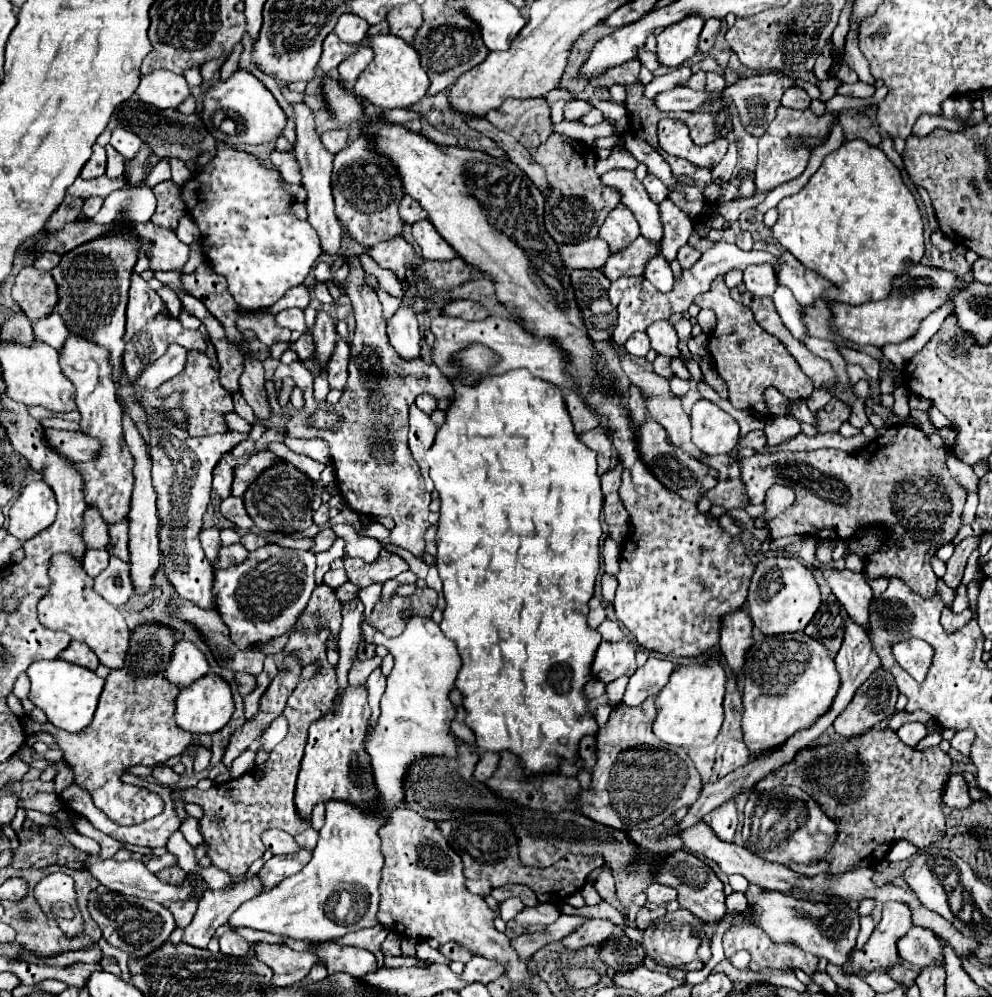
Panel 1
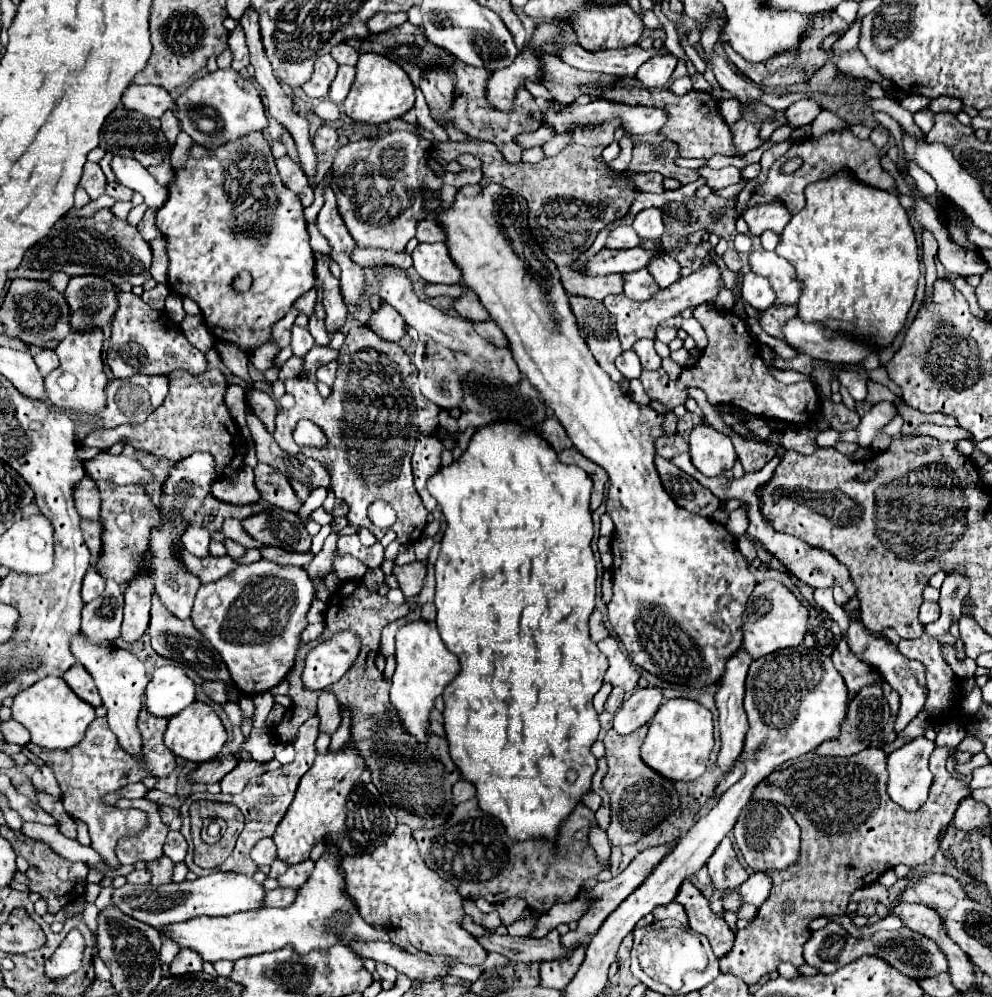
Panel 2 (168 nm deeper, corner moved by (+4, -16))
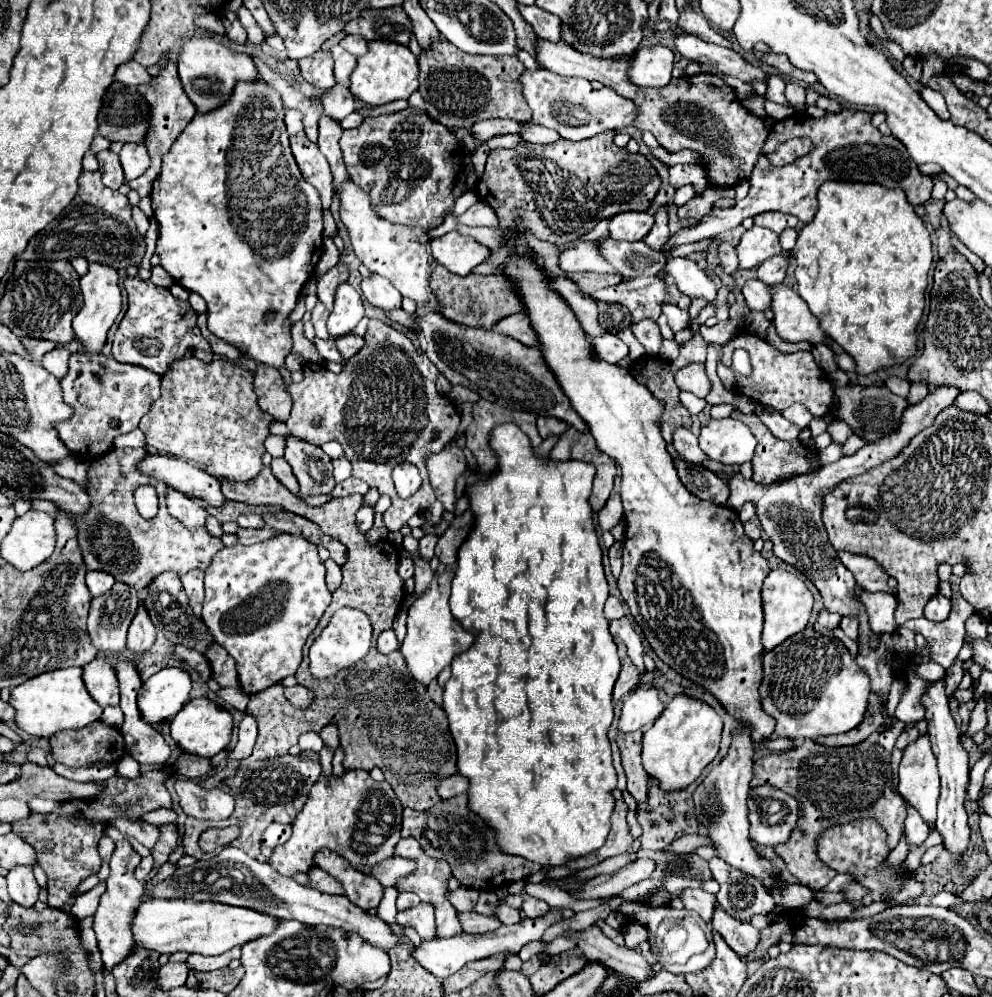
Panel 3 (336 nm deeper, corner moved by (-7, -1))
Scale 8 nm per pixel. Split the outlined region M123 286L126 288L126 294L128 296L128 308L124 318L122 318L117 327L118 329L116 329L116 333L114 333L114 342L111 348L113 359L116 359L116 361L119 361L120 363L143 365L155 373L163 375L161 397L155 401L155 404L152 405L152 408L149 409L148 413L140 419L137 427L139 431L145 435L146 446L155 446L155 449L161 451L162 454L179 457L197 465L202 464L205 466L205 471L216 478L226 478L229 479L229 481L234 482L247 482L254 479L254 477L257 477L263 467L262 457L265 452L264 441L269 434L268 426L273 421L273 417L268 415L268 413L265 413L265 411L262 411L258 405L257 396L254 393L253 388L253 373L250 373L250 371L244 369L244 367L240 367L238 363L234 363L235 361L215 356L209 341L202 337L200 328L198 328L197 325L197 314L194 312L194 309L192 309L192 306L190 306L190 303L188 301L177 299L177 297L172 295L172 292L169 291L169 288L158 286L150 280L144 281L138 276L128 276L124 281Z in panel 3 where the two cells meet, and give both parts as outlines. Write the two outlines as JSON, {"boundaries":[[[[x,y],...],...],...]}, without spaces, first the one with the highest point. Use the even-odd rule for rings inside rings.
{"boundaries":[[[[128,276],[123,286],[128,296],[128,308],[114,333],[113,359],[120,363],[143,365],[160,375],[166,373],[175,359],[197,357],[205,362],[213,361],[215,353],[209,341],[202,337],[197,314],[188,301],[177,299],[169,288],[138,276]]],[[[197,357],[175,359],[162,376],[161,397],[139,421],[137,428],[145,435],[146,446],[155,446],[162,454],[202,464],[205,471],[216,478],[247,482],[257,477],[263,467],[264,441],[273,417],[258,405],[253,373],[234,362],[221,357],[211,362]]]]}

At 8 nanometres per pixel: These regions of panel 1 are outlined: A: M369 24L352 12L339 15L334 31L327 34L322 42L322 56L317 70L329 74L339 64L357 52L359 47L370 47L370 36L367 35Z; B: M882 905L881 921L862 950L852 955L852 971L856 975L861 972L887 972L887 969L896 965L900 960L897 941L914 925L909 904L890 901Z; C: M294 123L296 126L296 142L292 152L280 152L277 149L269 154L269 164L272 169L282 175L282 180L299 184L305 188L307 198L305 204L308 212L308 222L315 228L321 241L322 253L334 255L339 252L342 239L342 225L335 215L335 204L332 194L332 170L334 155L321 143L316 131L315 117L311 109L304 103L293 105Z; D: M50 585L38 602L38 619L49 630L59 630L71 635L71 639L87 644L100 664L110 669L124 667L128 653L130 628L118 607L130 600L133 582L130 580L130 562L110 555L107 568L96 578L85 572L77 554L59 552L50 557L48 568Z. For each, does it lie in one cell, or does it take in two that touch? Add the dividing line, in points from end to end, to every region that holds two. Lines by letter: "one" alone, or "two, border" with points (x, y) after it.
A: two, border (334, 30), (343, 41), (349, 43), (359, 43), (366, 34)
B: one
C: two, border (292, 151), (301, 177), (300, 184)
D: two, border (94, 578), (93, 588), (117, 607)

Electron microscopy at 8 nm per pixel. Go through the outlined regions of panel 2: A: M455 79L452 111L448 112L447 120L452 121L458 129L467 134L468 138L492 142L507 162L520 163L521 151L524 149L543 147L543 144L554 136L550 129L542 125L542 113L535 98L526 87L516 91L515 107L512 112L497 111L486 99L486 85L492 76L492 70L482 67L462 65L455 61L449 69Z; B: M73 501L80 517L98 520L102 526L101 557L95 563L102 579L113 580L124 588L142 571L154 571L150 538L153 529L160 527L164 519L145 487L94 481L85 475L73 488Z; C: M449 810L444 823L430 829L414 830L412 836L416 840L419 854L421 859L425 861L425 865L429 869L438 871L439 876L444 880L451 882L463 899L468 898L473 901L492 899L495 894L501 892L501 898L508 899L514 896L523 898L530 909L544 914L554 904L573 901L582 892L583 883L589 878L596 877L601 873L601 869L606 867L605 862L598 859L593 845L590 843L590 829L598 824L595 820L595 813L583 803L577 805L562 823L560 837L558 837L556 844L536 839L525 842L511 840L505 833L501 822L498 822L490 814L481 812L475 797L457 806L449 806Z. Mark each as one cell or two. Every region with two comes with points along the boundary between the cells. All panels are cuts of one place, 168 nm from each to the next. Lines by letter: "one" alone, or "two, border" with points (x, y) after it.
A: two, border (542, 125), (533, 131), (520, 133), (513, 139), (523, 149)
B: two, border (95, 481), (94, 483), (99, 495), (98, 520)
C: one

